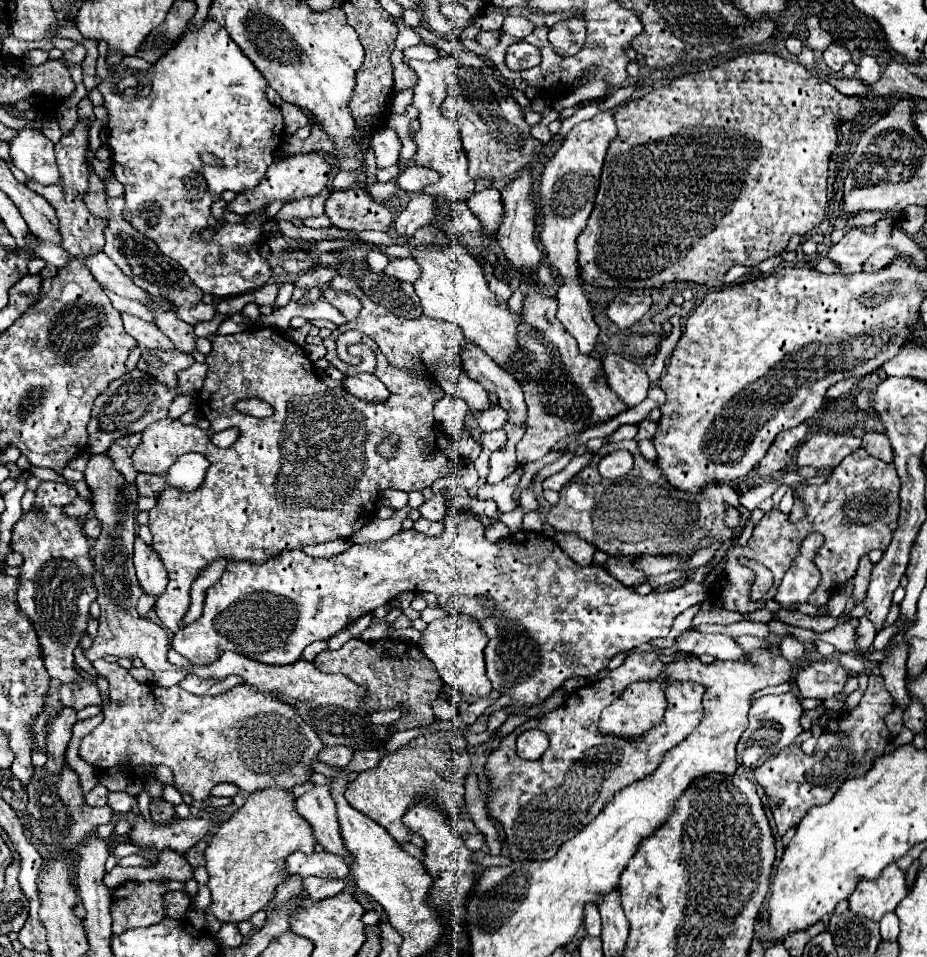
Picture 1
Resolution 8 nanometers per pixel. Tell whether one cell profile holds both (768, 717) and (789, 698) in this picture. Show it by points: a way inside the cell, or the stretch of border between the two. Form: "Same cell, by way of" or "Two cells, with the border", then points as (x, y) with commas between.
Same cell, by way of (779, 712)

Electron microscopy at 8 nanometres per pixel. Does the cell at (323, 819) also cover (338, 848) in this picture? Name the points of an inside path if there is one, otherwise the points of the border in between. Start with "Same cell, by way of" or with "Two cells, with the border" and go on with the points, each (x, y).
Same cell, by way of (337, 843)

